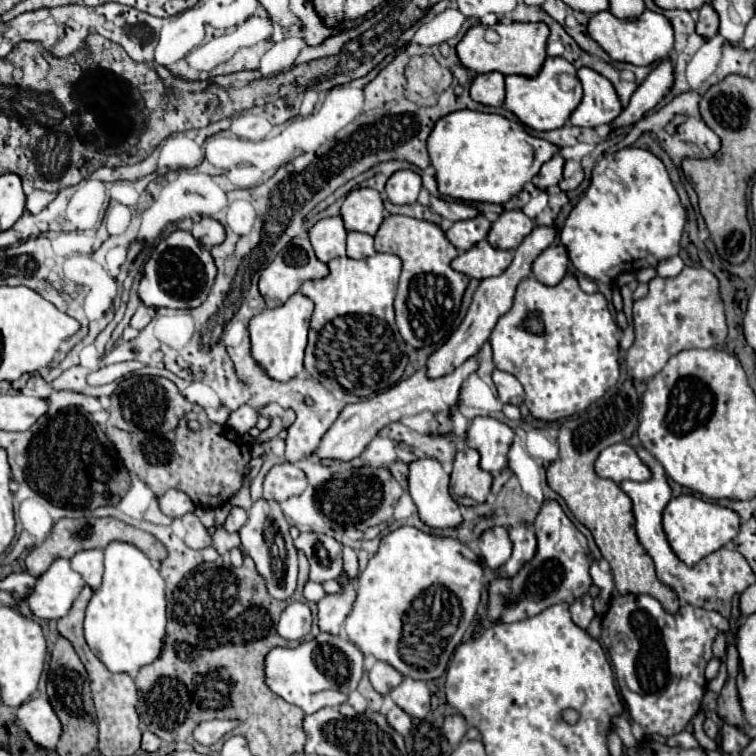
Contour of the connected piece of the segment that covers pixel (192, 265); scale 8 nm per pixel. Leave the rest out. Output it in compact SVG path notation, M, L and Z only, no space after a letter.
M176 230L168 238L162 238L154 248L150 260L144 266L144 276L138 286L138 296L146 306L152 308L198 308L216 278L214 258L200 242L192 238L190 232Z

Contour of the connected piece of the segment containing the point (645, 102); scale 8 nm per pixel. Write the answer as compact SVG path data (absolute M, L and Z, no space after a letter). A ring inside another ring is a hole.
M662 60L648 78L638 86L638 90L632 94L628 108L622 110L622 114L612 122L612 128L634 124L638 118L642 118L648 110L652 110L674 86L674 66L672 60Z

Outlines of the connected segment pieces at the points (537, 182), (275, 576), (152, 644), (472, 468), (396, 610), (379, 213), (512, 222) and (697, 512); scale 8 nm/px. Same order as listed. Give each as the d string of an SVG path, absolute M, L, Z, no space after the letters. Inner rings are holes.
M554 154L542 168L540 172L532 178L532 184L540 190L546 190L550 186L556 186L562 178L562 166L564 166L564 158L560 154Z
M258 500L248 510L248 522L240 528L242 548L256 564L256 572L266 580L266 590L276 600L288 600L296 590L298 578L298 550L290 538L290 526L276 502Z
M112 542L104 550L104 582L100 590L94 592L84 618L84 636L90 650L110 672L126 672L134 676L142 666L154 662L160 656L162 640L166 634L166 598L164 598L164 578L158 568L148 560L144 552L126 542Z
M464 448L454 458L454 470L450 474L450 494L460 506L484 504L490 494L492 476L480 468L480 454L472 448Z
M402 526L382 538L378 552L370 558L366 570L358 578L358 598L346 618L346 634L364 656L374 656L396 668L412 680L434 680L446 672L450 656L464 642L466 632L478 614L482 594L480 558L454 538L428 536L416 528Z
M352 190L342 202L342 220L348 232L364 232L374 236L384 220L384 204L376 190Z
M520 210L502 212L488 232L488 244L500 250L514 250L532 232L534 222Z
M680 494L678 498L672 498L668 506L664 508L662 514L662 528L666 534L666 540L674 554L686 564L694 566L708 554L720 550L724 544L736 538L738 528L740 528L740 518L736 512L720 506L706 502L702 498L696 498L692 494Z

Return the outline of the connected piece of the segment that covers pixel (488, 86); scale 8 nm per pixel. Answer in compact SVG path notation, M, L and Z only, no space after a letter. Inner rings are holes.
M500 72L478 74L472 80L470 98L484 106L502 106L504 104L504 76Z

